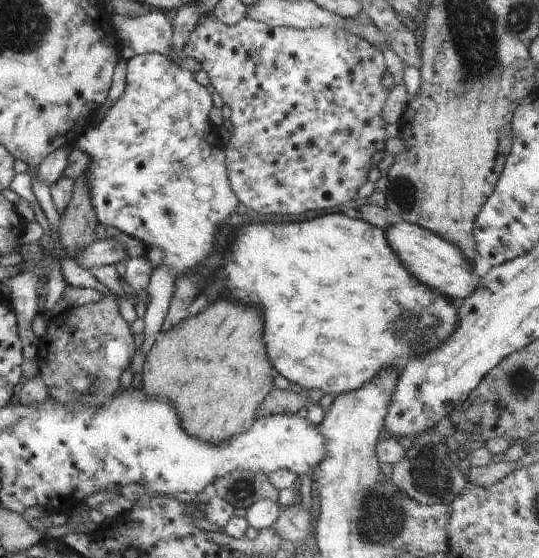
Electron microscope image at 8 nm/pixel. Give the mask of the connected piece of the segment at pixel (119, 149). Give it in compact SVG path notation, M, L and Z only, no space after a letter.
M160 53L135 55L128 59L125 84L125 93L109 108L101 123L83 132L74 144L90 155L91 162L87 168L90 200L92 200L98 222L105 224L105 226L117 228L124 234L133 235L134 238L142 240L148 249L151 247L160 248L164 252L164 259L161 264L170 268L176 276L182 275L184 272L189 272L194 266L198 266L198 262L202 262L206 256L210 256L212 248L218 243L214 236L216 236L219 225L224 224L234 212L237 212L239 205L239 200L230 186L224 145L217 128L208 119L208 114L214 107L212 98L206 87L198 84L192 72Z

